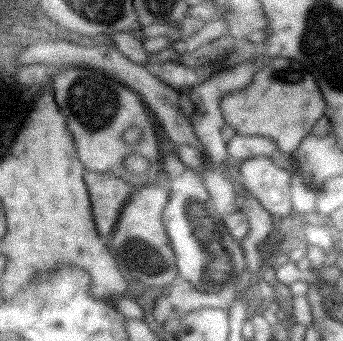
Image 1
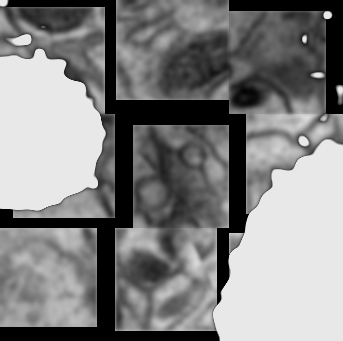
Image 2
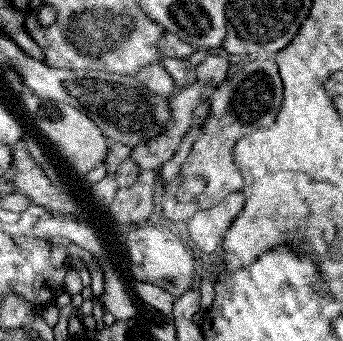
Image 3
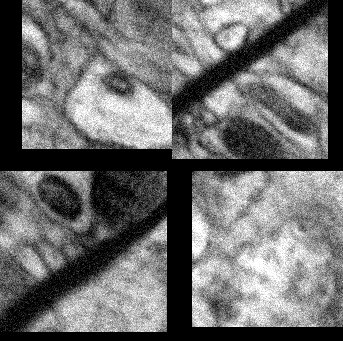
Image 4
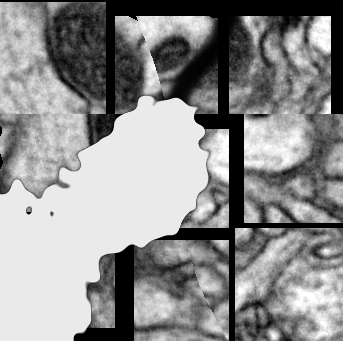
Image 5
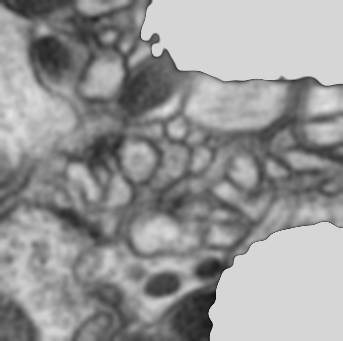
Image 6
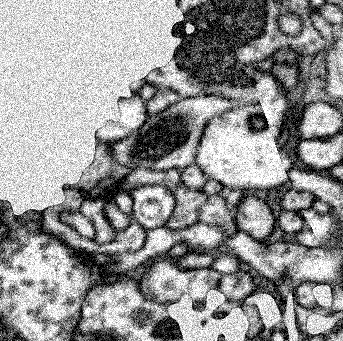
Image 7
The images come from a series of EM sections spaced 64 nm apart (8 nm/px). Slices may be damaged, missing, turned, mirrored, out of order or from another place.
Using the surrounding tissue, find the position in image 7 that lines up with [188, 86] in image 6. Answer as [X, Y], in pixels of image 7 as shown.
[208, 134]

